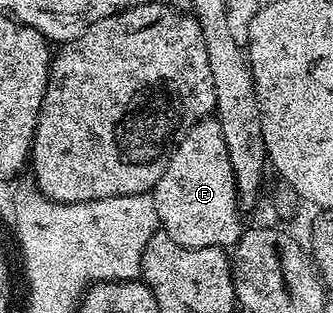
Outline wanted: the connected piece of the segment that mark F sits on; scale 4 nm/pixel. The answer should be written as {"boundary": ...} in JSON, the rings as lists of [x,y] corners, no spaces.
{"boundary":[[[217,118],[201,119],[177,142],[167,169],[163,169],[163,177],[159,177],[151,194],[160,230],[165,231],[171,241],[195,249],[229,249],[234,246],[243,230],[242,208],[237,197],[231,157],[227,157],[227,141],[223,141],[223,129]]]}

